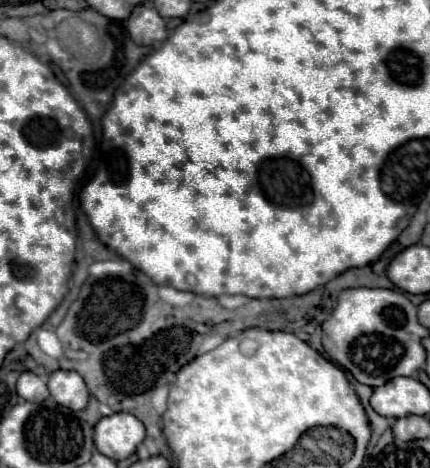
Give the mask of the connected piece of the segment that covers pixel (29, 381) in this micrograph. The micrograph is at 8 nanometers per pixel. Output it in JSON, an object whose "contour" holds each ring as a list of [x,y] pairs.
{"contour":[[[24,371],[20,375],[20,379],[18,379],[18,395],[24,397],[26,401],[36,401],[36,403],[42,403],[42,401],[46,401],[50,397],[44,379],[38,377],[32,371]]]}

